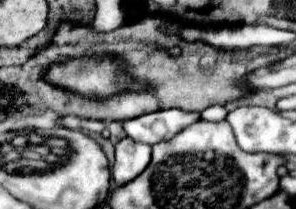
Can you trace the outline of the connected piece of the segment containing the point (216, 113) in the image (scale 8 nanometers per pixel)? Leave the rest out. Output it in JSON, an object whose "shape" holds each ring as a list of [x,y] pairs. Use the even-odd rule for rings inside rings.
{"shape":[[[214,105],[214,107],[208,107],[206,111],[202,111],[202,119],[206,119],[206,121],[222,121],[222,119],[226,119],[226,115],[228,115],[228,111],[224,105]]]}

